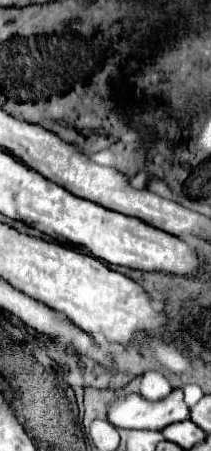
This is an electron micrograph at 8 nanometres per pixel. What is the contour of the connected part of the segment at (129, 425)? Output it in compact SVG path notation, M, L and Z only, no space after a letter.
M175 389L163 401L145 401L141 395L127 395L109 405L109 421L119 429L149 429L163 431L171 423L189 419L189 407L183 401L183 391Z

